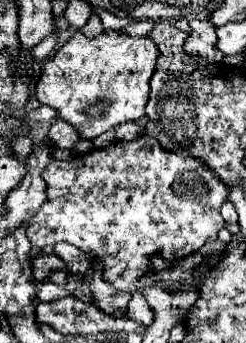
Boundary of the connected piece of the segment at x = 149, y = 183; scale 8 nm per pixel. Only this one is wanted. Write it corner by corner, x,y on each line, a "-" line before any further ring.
146,134
132,142
116,142
104,150
72,156
70,160
52,160
44,168
42,178
48,186
48,198
26,226
28,240
38,248
54,246
64,240
82,252
94,254
100,258
102,278
118,292
128,292
138,278
152,270
152,254
160,254
162,258
190,256
198,252
208,238
216,240
218,232
224,228
220,206
228,200
230,188
200,160
168,152
156,138

